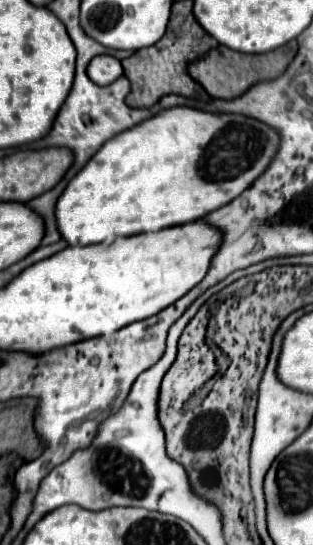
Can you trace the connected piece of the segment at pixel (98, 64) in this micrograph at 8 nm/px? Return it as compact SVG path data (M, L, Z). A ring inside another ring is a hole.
M99 55L89 63L87 75L97 85L109 85L123 75L123 65L111 55Z

